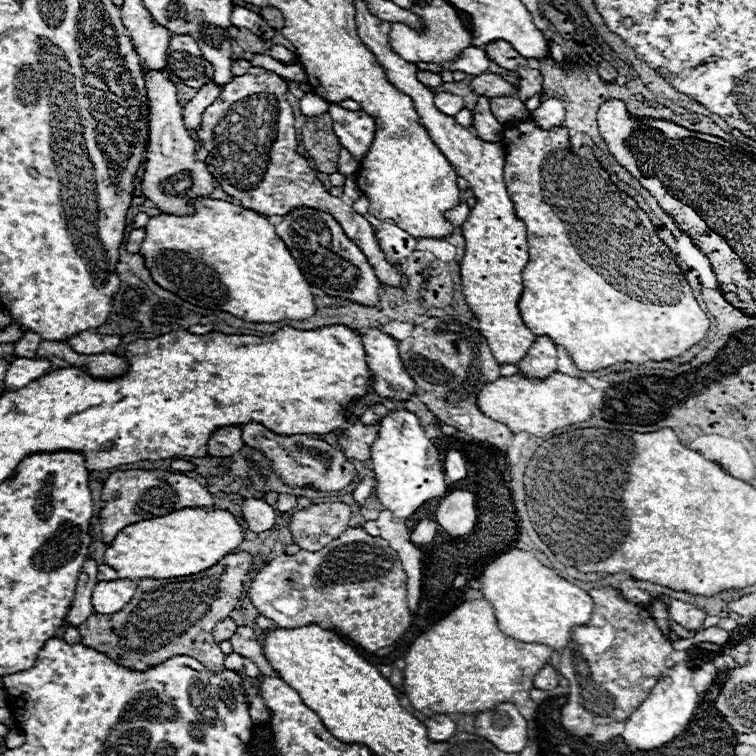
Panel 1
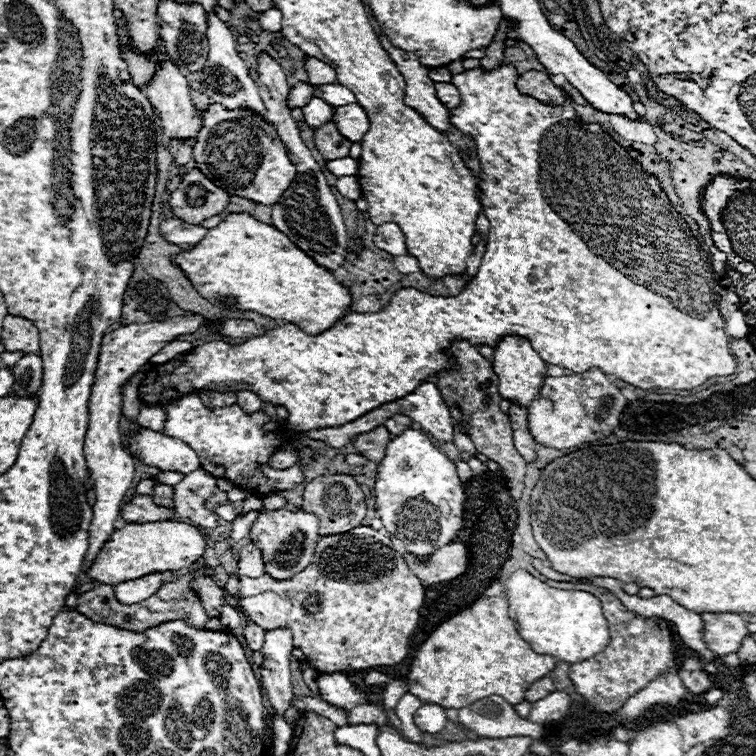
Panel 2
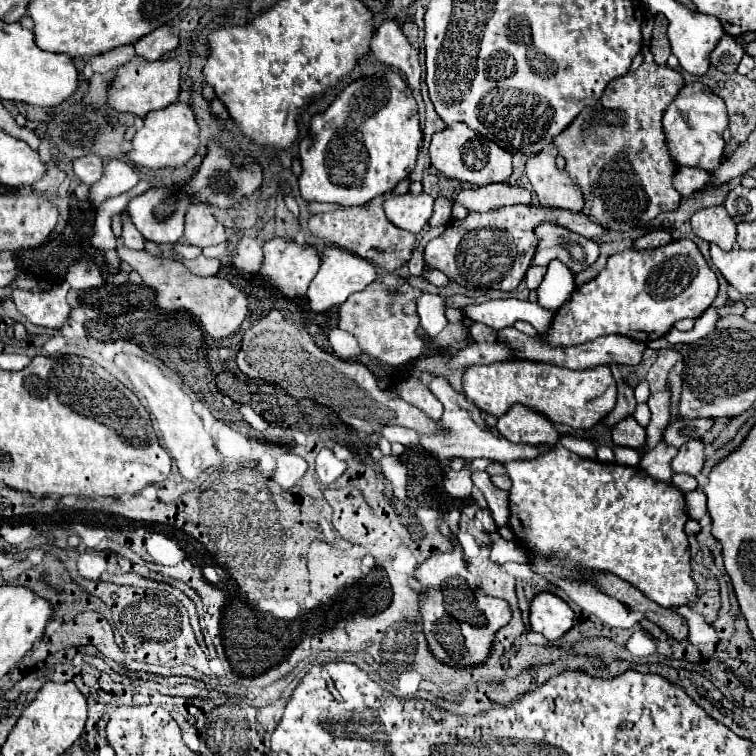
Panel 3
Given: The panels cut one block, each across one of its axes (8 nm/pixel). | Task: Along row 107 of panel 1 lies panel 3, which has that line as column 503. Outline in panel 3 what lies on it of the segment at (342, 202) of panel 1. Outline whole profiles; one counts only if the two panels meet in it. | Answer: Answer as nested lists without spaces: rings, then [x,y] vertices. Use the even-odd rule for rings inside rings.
[[[508,206],[484,214],[470,212],[464,220],[450,220],[446,230],[428,242],[424,250],[424,268],[440,270],[452,282],[466,288],[480,288],[482,284],[492,290],[514,290],[532,264],[536,250],[536,236],[532,230],[538,222],[556,222],[586,238],[602,234],[602,228],[586,220],[586,214],[582,212],[574,214],[568,210],[546,210],[532,206]]]

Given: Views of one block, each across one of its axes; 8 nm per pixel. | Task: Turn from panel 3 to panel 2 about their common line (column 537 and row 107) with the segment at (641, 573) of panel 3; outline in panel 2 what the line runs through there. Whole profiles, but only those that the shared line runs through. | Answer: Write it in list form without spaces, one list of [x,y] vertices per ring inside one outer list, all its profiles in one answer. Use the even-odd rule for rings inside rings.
[[[500,66],[498,70],[492,70],[492,72],[482,72],[480,68],[478,70],[468,70],[468,72],[456,74],[450,80],[452,84],[456,84],[456,88],[460,92],[460,98],[462,98],[460,106],[452,110],[452,120],[450,122],[452,122],[452,126],[456,126],[458,130],[462,130],[464,134],[468,134],[476,142],[478,160],[480,160],[480,166],[482,166],[480,180],[484,182],[484,184],[480,184],[478,197],[480,204],[482,204],[482,212],[490,220],[486,252],[482,256],[482,264],[478,268],[478,274],[472,278],[472,282],[458,296],[450,296],[450,298],[426,296],[426,294],[422,294],[414,288],[402,288],[394,294],[394,298],[390,300],[390,304],[382,312],[344,316],[332,328],[328,328],[326,332],[316,334],[316,336],[302,332],[296,324],[284,324],[284,326],[278,326],[274,330],[268,330],[262,336],[250,338],[250,340],[246,340],[238,346],[226,344],[222,340],[206,342],[206,344],[190,350],[184,356],[178,356],[178,358],[174,358],[166,364],[154,366],[146,374],[146,378],[142,380],[142,384],[138,388],[140,400],[144,404],[150,404],[150,406],[162,406],[166,402],[178,400],[184,394],[198,394],[202,390],[210,390],[210,392],[248,390],[248,392],[254,392],[262,402],[268,402],[272,406],[284,406],[288,410],[288,418],[286,418],[288,432],[320,430],[320,428],[348,424],[348,422],[364,416],[364,412],[370,412],[372,408],[378,408],[380,404],[386,404],[388,400],[398,400],[400,396],[406,396],[408,392],[418,388],[428,376],[436,376],[442,368],[454,364],[454,360],[448,358],[442,352],[444,348],[448,348],[448,344],[454,338],[464,338],[464,340],[468,340],[476,346],[478,344],[496,346],[498,340],[502,336],[508,336],[508,334],[518,334],[518,336],[528,338],[532,342],[532,346],[536,348],[536,352],[548,364],[568,368],[576,374],[582,374],[590,368],[600,368],[604,374],[614,376],[622,382],[628,382],[636,388],[690,390],[690,388],[696,388],[702,382],[706,382],[710,376],[730,376],[730,374],[734,374],[736,372],[736,360],[734,358],[724,358],[722,354],[714,354],[714,352],[722,352],[724,348],[730,348],[728,346],[728,336],[724,332],[724,320],[718,312],[718,292],[716,292],[718,284],[710,282],[710,280],[714,280],[714,268],[708,260],[708,254],[700,248],[696,238],[692,238],[692,232],[690,232],[688,224],[670,206],[666,194],[658,186],[658,180],[652,178],[650,174],[646,174],[642,170],[642,166],[636,160],[632,160],[628,156],[628,152],[618,142],[614,142],[608,134],[598,132],[598,130],[594,134],[586,132],[584,126],[574,116],[572,106],[548,106],[548,104],[542,104],[542,102],[534,100],[532,96],[520,94],[516,90],[516,76],[518,76],[518,72],[512,66]],[[558,166],[566,166],[566,168],[558,168]],[[656,232],[660,232],[660,242],[680,242],[680,244],[646,244],[646,242],[650,242],[648,234],[654,236]],[[638,240],[642,242],[642,248],[636,248]],[[644,264],[646,264],[646,268],[644,268]]]

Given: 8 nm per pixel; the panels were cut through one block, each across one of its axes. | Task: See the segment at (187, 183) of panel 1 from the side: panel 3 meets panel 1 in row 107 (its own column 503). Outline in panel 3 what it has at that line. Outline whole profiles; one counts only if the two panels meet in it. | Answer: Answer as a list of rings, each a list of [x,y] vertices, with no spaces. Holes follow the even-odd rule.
[[[462,122],[442,132],[436,132],[432,136],[430,158],[440,174],[454,178],[454,180],[468,180],[478,186],[492,184],[492,182],[504,182],[512,174],[512,154],[500,148],[498,144],[486,140],[484,136],[478,136],[474,130],[470,130]],[[470,172],[472,172],[472,178],[470,178]]]

